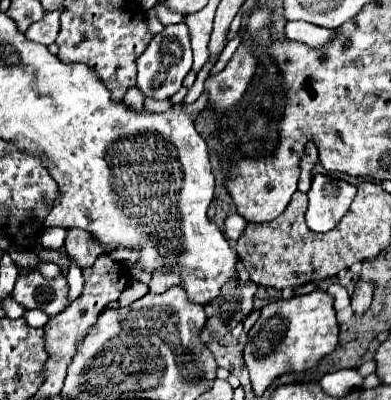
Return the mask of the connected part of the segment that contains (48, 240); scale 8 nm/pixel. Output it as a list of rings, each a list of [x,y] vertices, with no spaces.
[[[44,228],[40,234],[40,242],[48,250],[60,250],[64,246],[64,238],[66,238],[66,230],[62,228]]]

